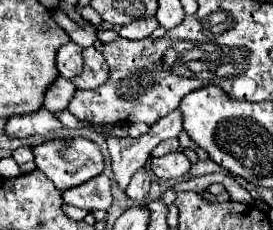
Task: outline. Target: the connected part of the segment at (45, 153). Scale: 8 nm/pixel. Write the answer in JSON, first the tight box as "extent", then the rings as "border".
{"extent":[32,137,104,191],"border":[[[76,137],[76,139],[52,139],[46,141],[38,147],[32,147],[34,151],[34,163],[38,165],[38,169],[52,179],[52,183],[56,185],[56,189],[66,191],[68,187],[76,187],[80,183],[90,181],[92,177],[98,177],[104,171],[104,159],[102,153],[98,149],[96,143]]]}

